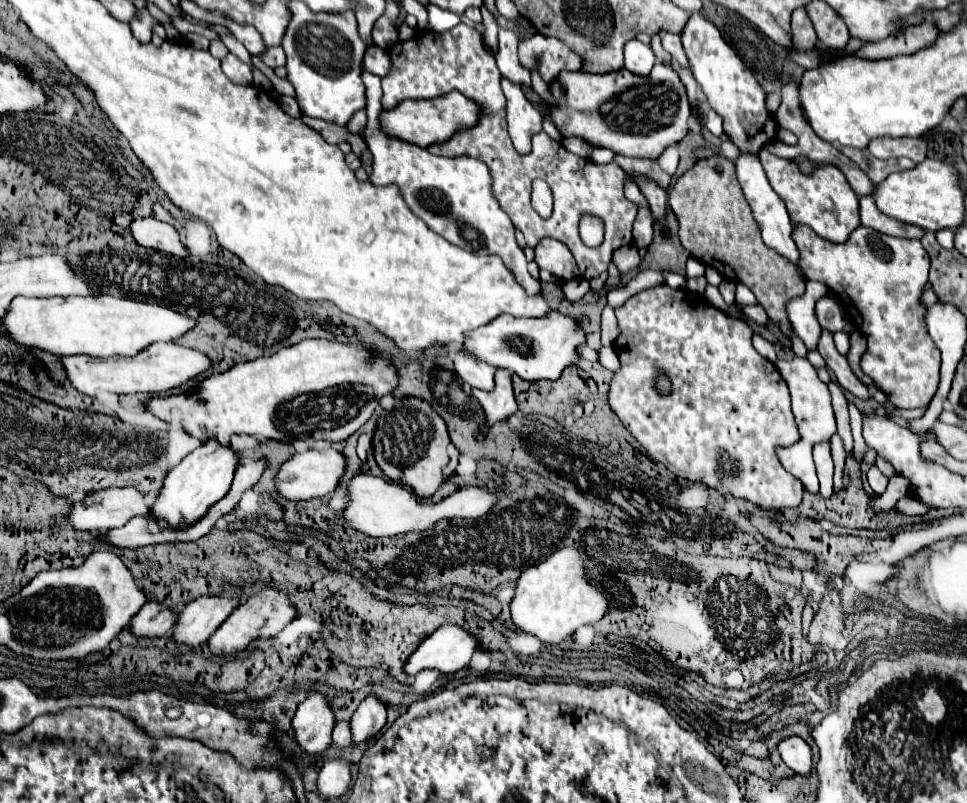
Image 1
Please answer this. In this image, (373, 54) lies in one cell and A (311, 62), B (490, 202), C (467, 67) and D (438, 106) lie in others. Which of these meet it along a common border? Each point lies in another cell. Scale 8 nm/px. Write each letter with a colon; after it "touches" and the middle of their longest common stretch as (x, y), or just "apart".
A: touches (363, 57)
B: touches (373, 73)
C: touches (390, 59)
D: apart

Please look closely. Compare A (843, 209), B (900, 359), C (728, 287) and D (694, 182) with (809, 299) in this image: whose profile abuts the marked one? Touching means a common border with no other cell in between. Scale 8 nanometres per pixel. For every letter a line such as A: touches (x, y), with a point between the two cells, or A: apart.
A: apart
B: touches (819, 282)
C: apart
D: touches (790, 300)

